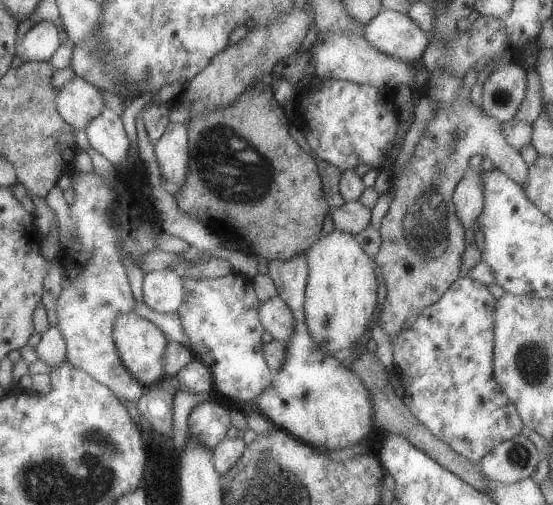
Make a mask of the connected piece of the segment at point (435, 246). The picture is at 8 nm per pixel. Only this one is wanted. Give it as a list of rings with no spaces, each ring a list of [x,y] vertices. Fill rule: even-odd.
[[[443,68],[430,73],[429,87],[425,85],[423,94],[435,102],[437,112],[427,124],[427,129],[419,135],[418,144],[413,149],[413,154],[408,157],[407,164],[401,172],[393,171],[392,189],[394,200],[383,218],[379,230],[382,237],[380,252],[376,255],[375,263],[380,267],[386,281],[386,301],[384,310],[380,315],[382,330],[390,338],[397,337],[402,329],[409,326],[422,309],[433,305],[459,279],[462,272],[462,255],[467,247],[465,241],[466,229],[456,216],[453,196],[462,177],[470,169],[469,161],[473,156],[479,155],[490,159],[497,169],[507,177],[522,185],[528,178],[528,165],[522,155],[504,137],[502,124],[494,117],[486,114],[484,109],[472,103],[470,96],[463,92],[463,78]]]

